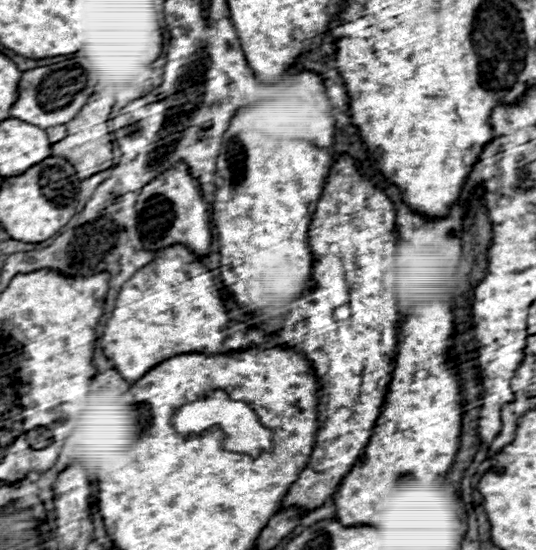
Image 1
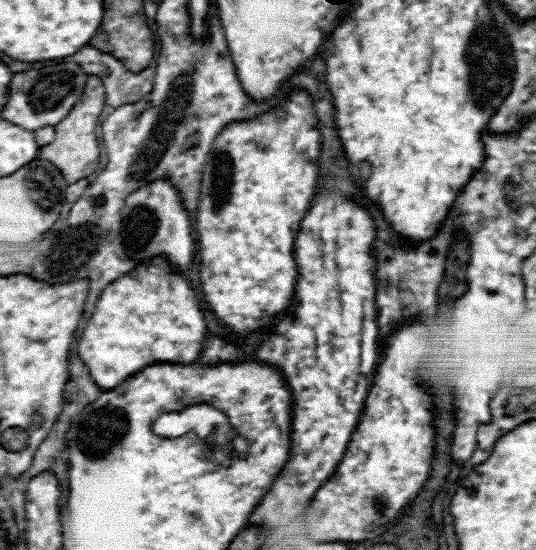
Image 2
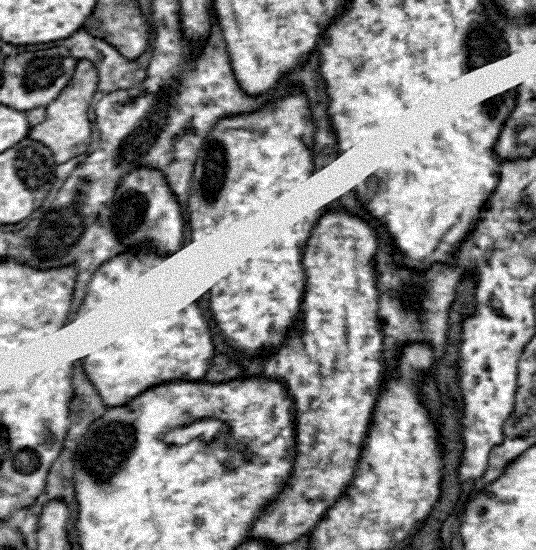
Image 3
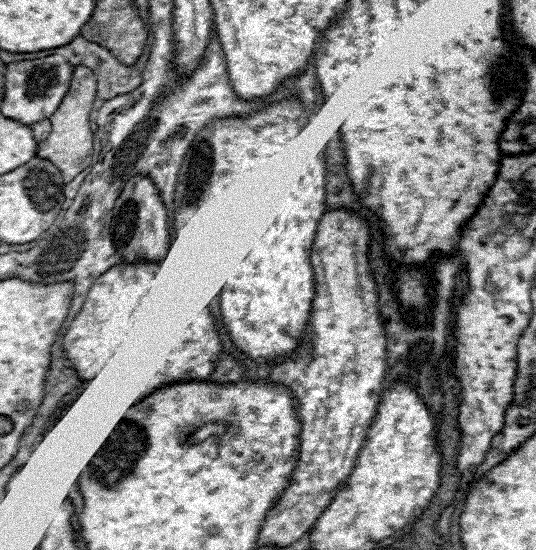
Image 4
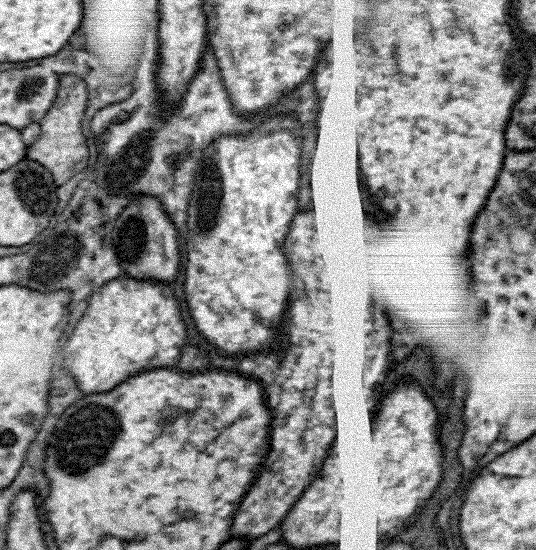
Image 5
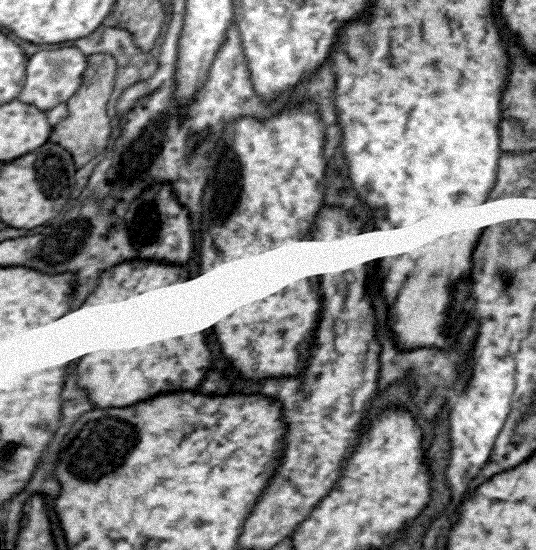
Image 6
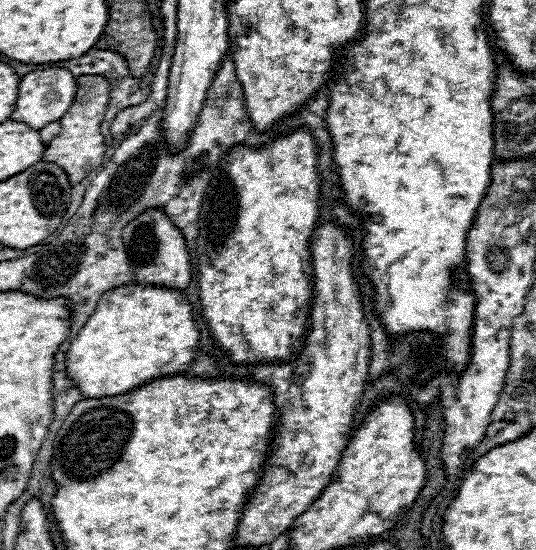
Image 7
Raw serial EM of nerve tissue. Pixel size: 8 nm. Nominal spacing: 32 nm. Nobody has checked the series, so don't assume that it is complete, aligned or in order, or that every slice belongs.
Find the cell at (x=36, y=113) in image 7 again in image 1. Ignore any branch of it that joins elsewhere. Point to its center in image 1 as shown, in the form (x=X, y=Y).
(x=50, y=97)

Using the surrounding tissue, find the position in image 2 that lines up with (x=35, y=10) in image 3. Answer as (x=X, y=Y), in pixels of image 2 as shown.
(x=44, y=27)

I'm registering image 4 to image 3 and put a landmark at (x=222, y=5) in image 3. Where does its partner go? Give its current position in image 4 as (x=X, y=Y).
(x=218, y=7)

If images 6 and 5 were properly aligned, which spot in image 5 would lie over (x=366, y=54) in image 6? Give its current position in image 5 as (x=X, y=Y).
(x=371, y=73)

